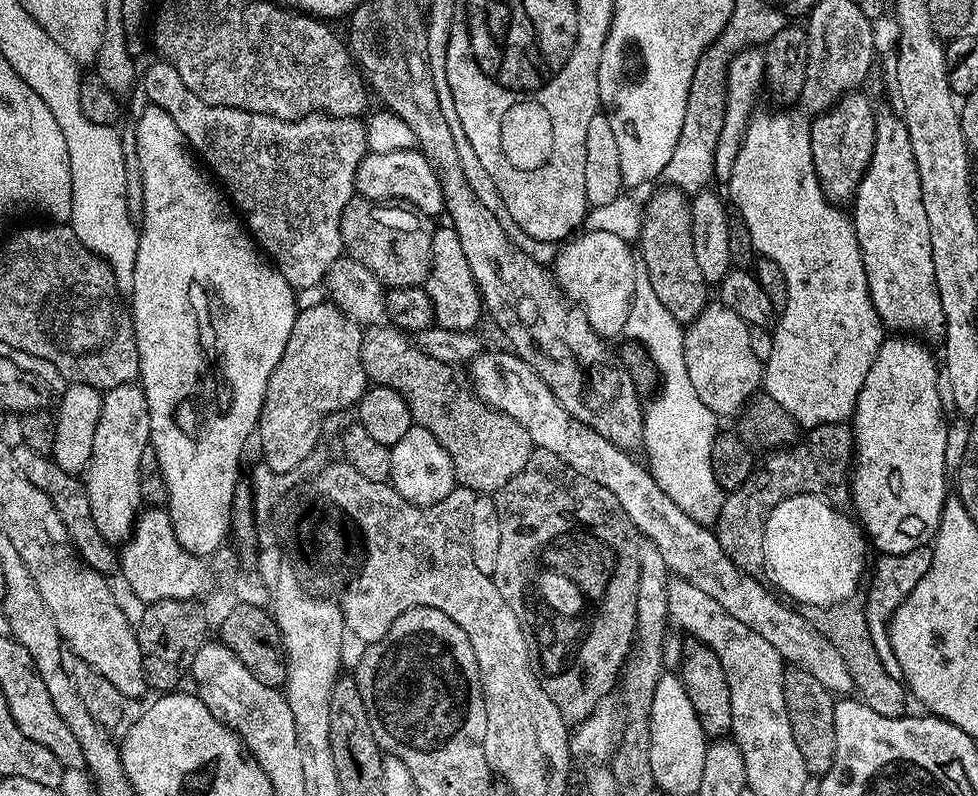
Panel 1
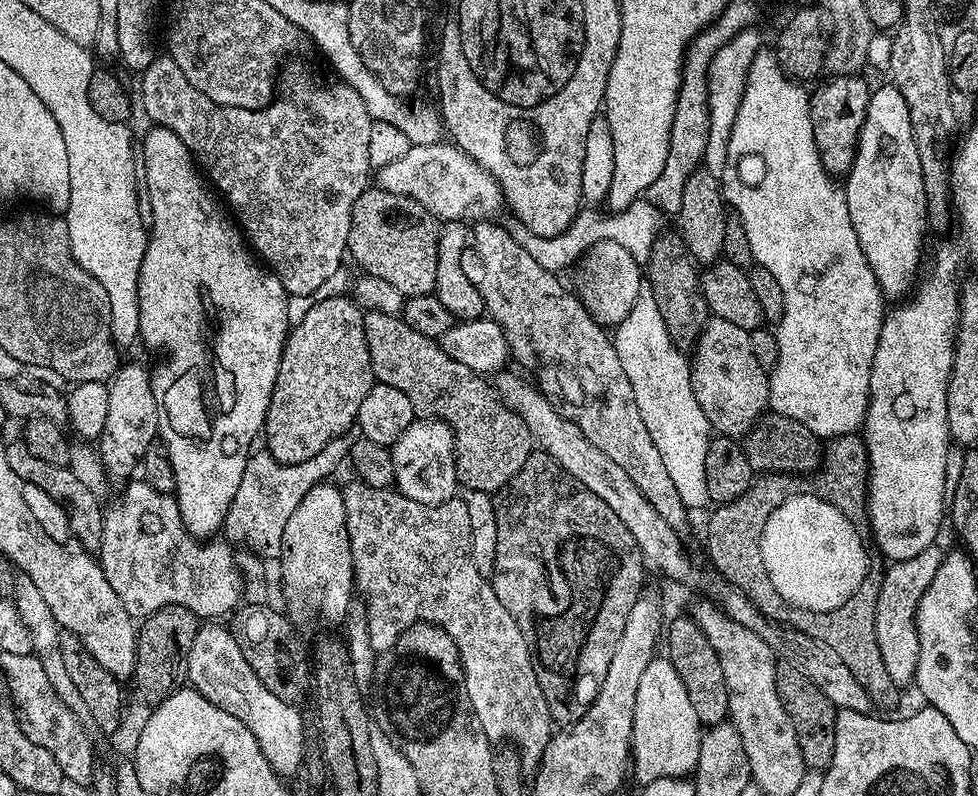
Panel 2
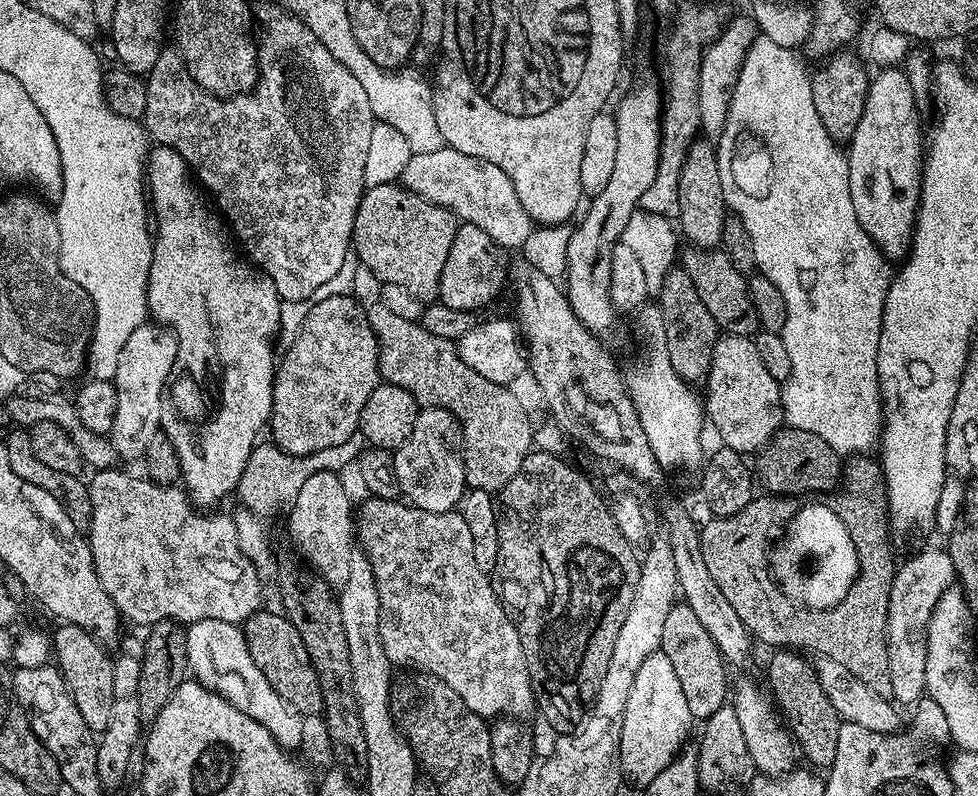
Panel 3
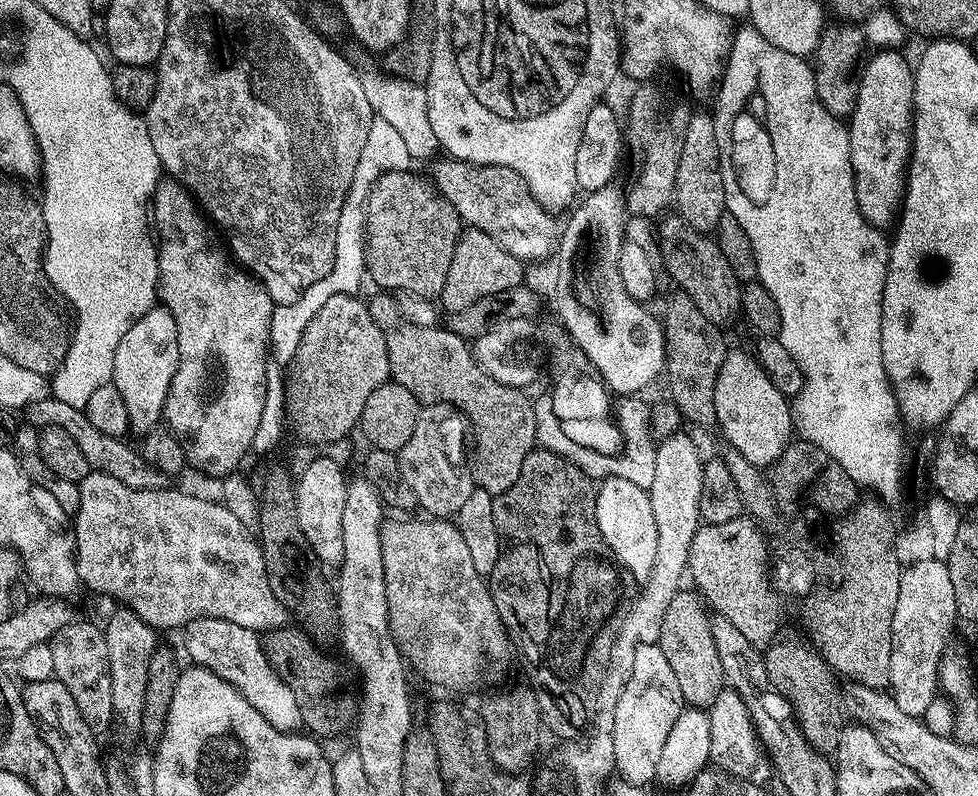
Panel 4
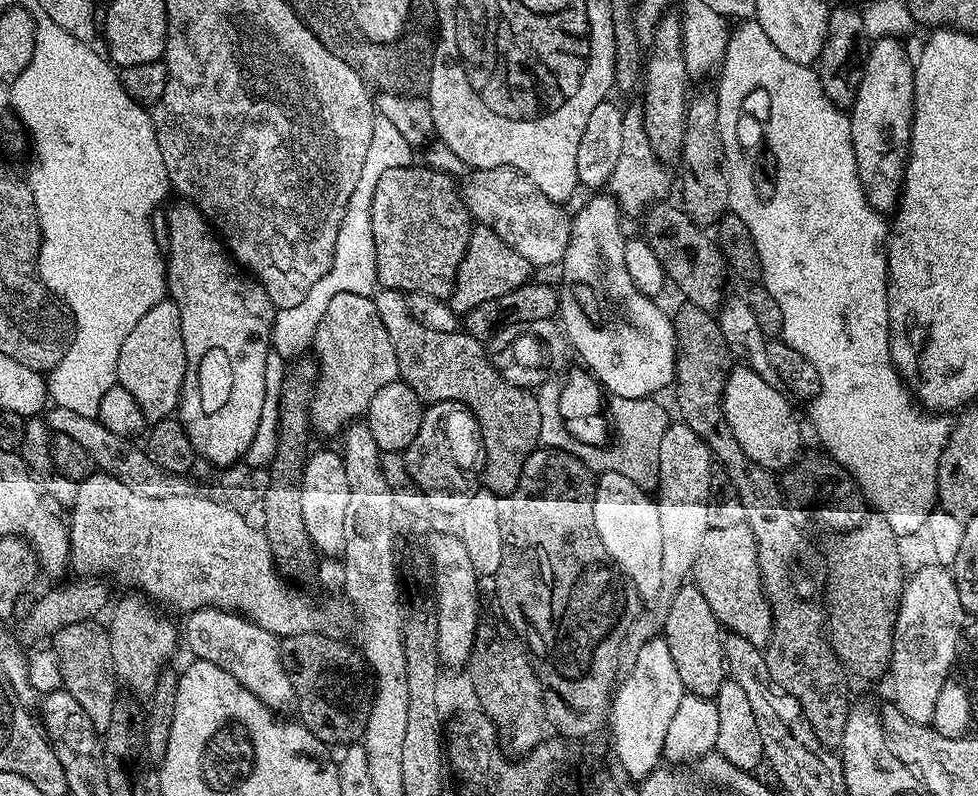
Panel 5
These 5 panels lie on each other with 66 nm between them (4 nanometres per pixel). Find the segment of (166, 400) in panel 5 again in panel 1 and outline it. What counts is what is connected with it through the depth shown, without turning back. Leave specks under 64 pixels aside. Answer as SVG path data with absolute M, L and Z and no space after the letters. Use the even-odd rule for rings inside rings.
M136 382L107 389L103 393L103 398L102 414L98 418L98 430L94 430L94 450L86 469L86 477L88 476L86 487L90 498L90 510L94 514L94 524L102 534L102 538L110 542L123 542L132 535L137 515L142 508L138 478L142 450L150 446L150 410L146 406L144 389Z

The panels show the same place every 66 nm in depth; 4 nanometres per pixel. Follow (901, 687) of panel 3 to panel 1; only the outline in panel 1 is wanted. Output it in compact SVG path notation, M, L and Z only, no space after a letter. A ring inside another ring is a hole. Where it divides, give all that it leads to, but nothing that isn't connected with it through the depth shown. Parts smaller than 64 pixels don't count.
M928 544L918 546L906 554L894 554L893 556L881 555L876 569L872 572L872 581L866 585L868 597L866 598L866 626L870 626L870 639L874 642L874 650L878 650L878 658L882 658L882 666L886 666L887 672L894 678L904 675L902 666L898 666L898 658L894 654L894 646L890 642L888 625L892 622L892 615L902 606L902 602L922 582L926 570L930 570L932 550Z

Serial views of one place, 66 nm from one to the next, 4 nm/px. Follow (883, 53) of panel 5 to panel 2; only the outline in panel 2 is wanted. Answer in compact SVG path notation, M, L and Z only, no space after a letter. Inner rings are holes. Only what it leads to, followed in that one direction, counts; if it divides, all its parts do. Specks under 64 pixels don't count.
M885 82L881 88L871 89L872 97L866 106L866 122L856 147L856 157L842 187L846 198L846 210L850 210L850 222L870 270L874 270L880 291L885 297L904 298L917 283L916 271L920 268L920 247L924 244L924 231L929 231L926 186L922 182L922 162L918 159L918 146L914 146L914 130L910 130L910 112L906 110L906 98L896 85Z

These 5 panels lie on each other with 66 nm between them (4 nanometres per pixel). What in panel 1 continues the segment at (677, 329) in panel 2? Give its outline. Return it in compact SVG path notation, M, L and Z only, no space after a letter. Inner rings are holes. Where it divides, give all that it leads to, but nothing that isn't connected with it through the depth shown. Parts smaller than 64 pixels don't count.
M660 186L649 200L643 201L644 225L640 231L638 247L644 255L642 266L648 272L650 286L662 301L662 306L674 314L681 326L691 320L710 303L710 286L702 278L698 258L694 258L694 234L692 233L692 206L689 197L678 188Z

